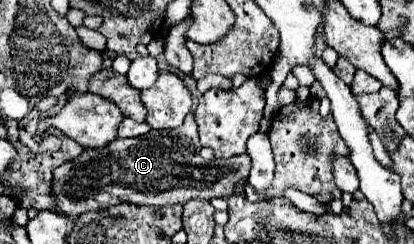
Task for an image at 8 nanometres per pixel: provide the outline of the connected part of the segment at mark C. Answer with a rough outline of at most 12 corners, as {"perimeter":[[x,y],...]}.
{"perimeter":[[189,114],[55,168],[53,210],[229,198],[251,158],[203,160]]}

